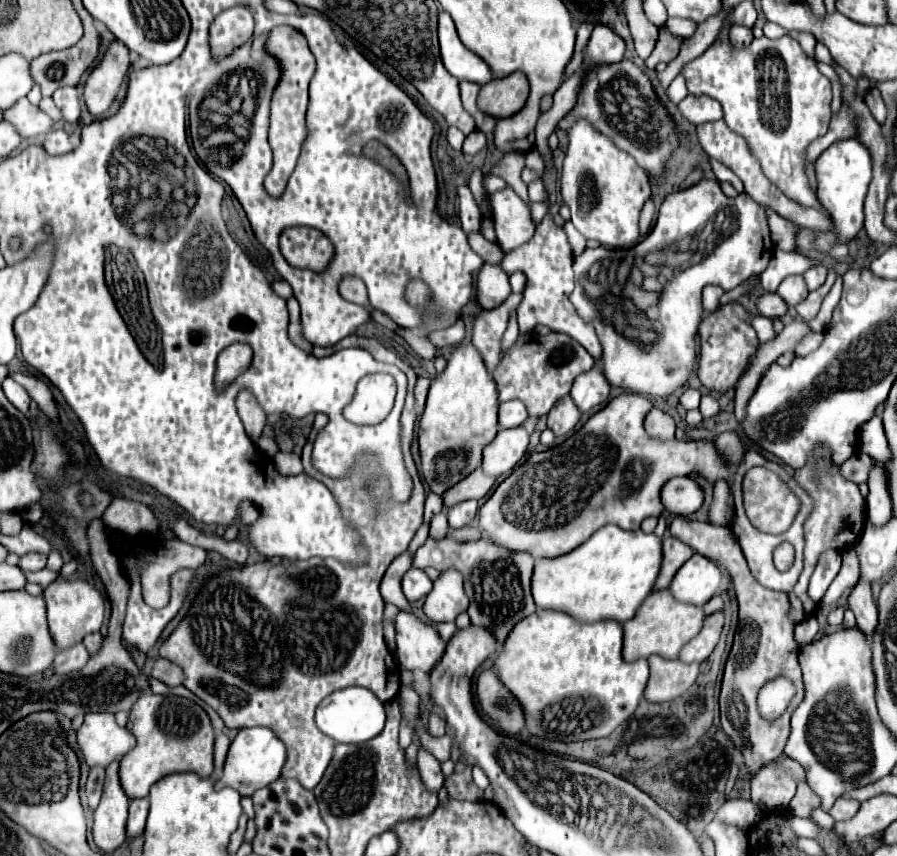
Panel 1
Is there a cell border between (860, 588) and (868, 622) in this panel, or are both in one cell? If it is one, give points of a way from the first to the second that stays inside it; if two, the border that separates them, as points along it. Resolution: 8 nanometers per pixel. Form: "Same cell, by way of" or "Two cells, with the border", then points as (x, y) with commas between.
Same cell, by way of (868, 605)

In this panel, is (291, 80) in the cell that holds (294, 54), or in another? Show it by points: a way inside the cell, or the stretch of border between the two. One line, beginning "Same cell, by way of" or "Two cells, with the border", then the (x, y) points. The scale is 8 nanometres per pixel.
Same cell, by way of (291, 67)

